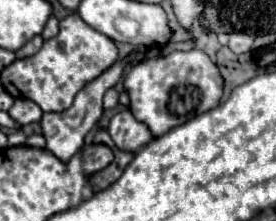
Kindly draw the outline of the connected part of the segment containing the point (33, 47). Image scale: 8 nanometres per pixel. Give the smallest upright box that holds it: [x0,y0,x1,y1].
[17,35,43,57]

